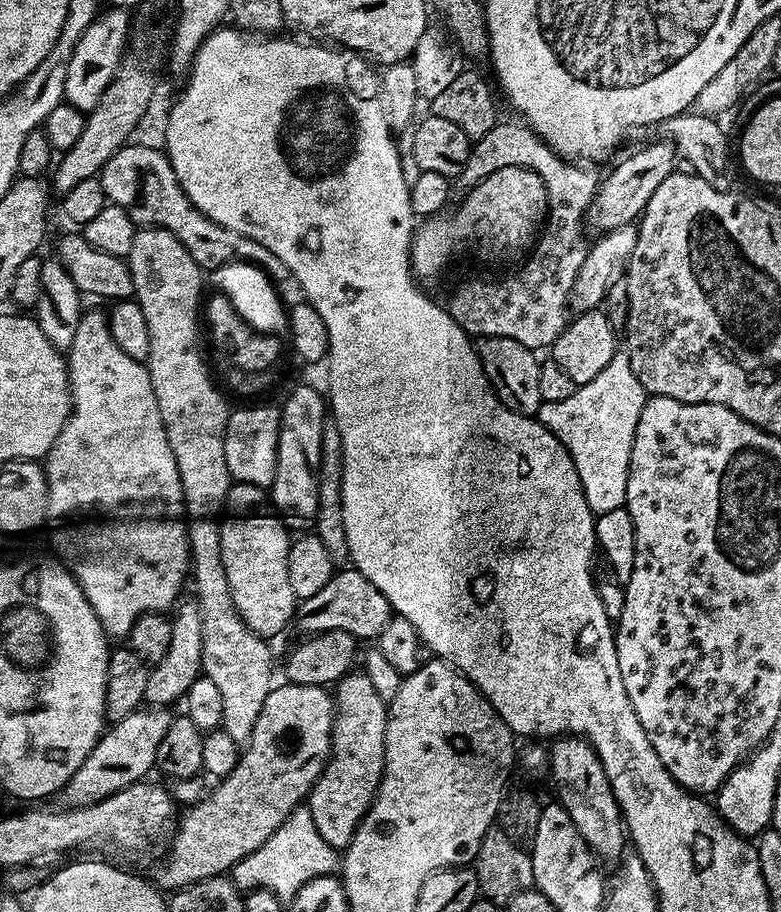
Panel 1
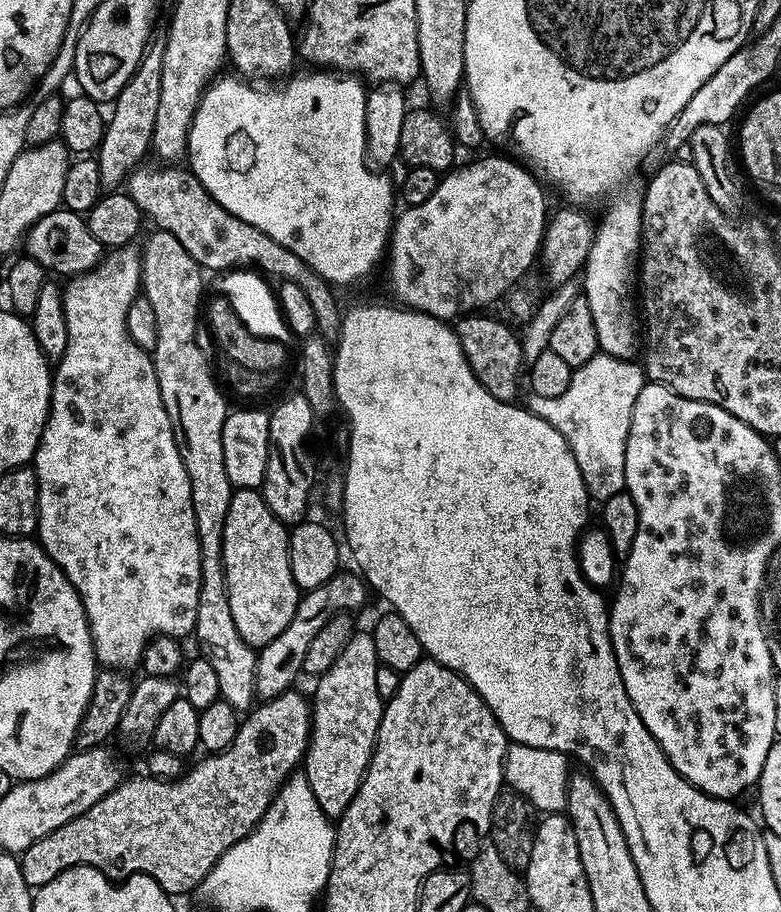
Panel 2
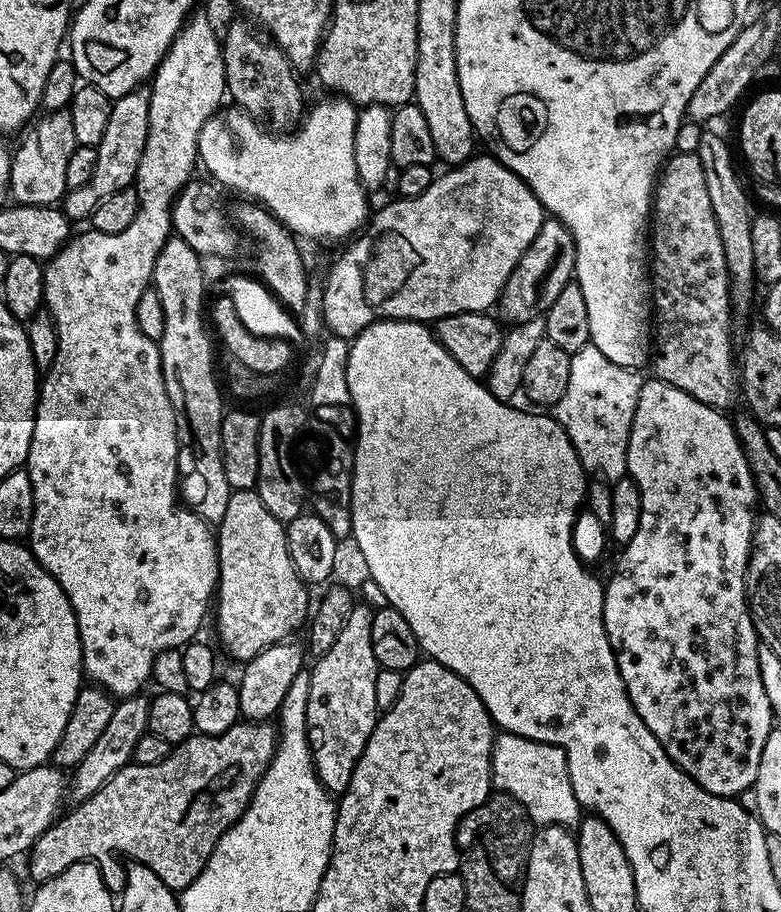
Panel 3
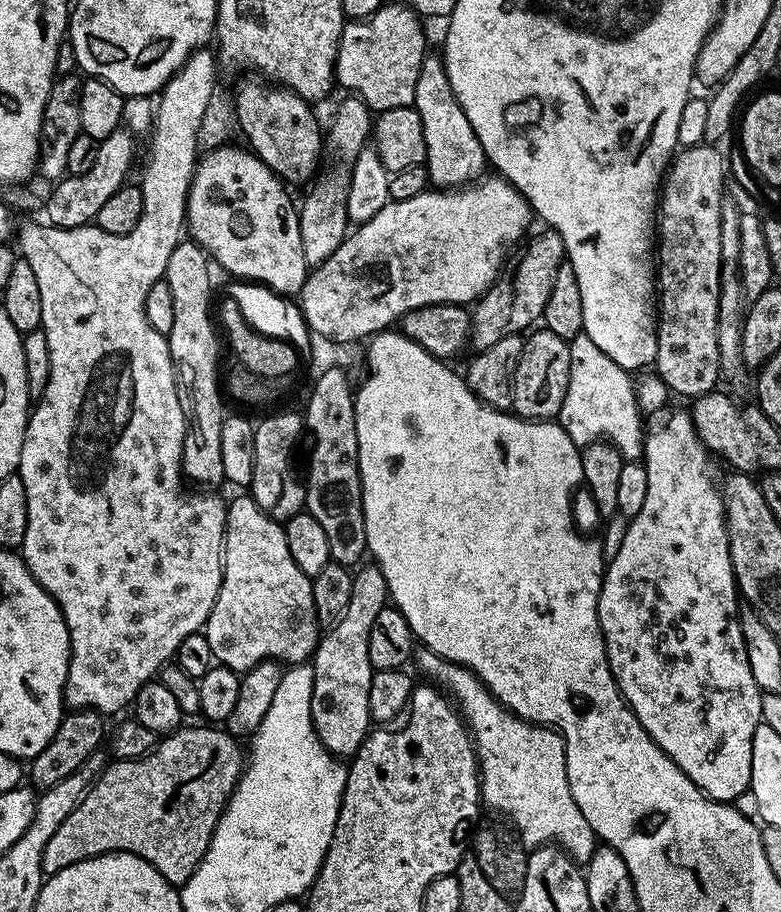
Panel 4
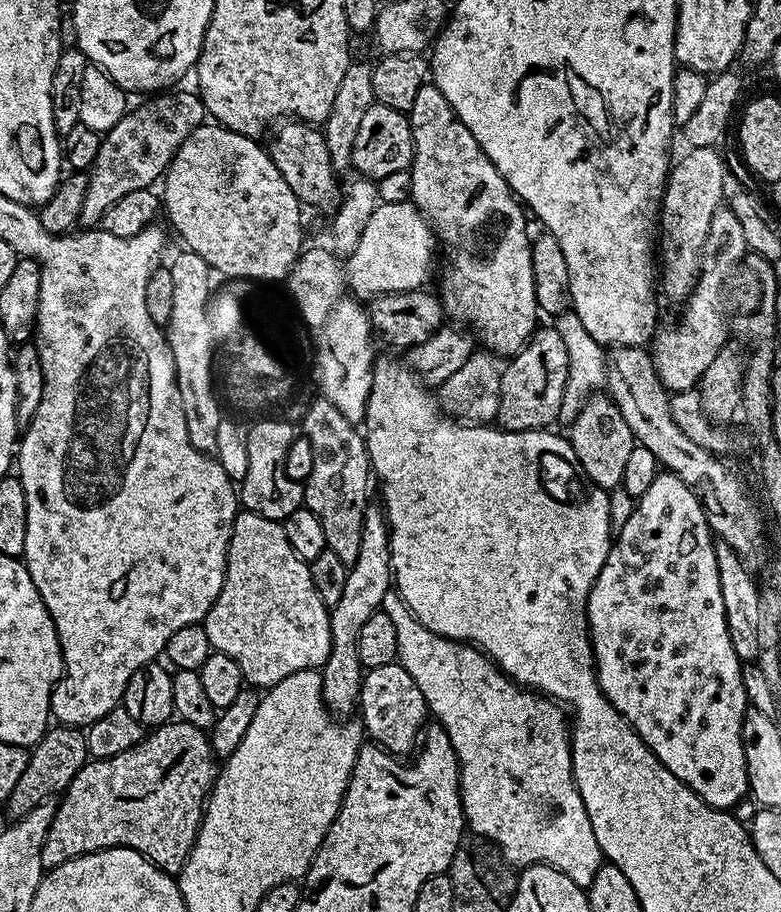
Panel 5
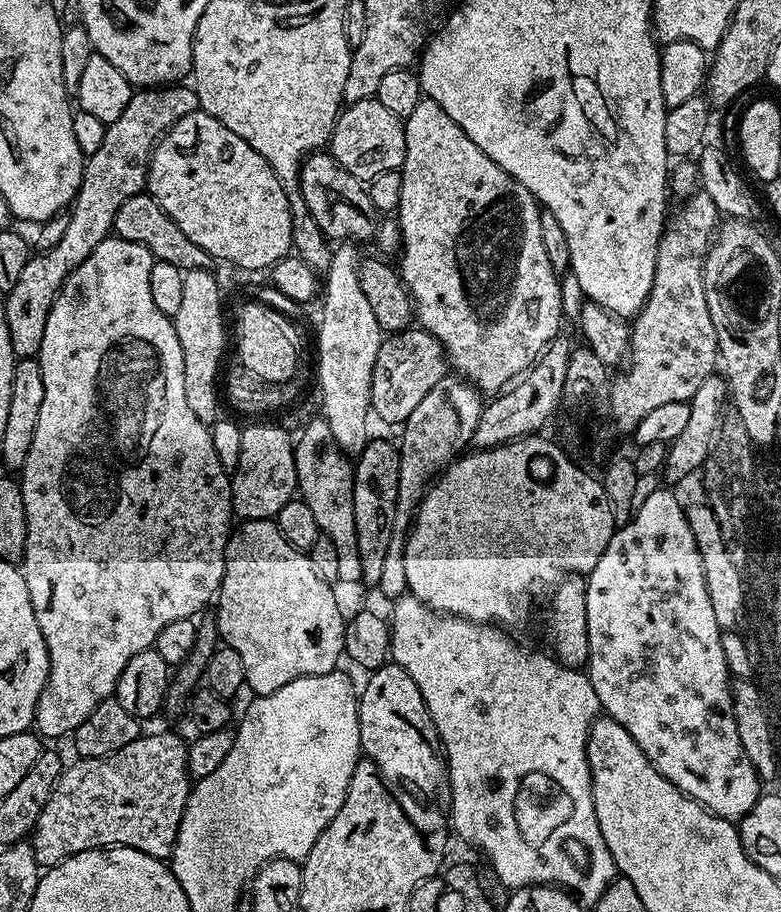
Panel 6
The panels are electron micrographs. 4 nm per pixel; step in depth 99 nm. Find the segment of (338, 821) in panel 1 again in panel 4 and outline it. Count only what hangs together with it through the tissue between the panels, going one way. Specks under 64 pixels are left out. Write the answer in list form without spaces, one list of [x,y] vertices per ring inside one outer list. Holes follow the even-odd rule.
[[[364,567],[355,569],[352,578],[354,586],[350,590],[346,614],[342,614],[333,628],[321,635],[320,643],[310,657],[314,670],[314,698],[310,698],[314,730],[322,746],[326,746],[328,753],[337,758],[355,756],[373,723],[370,714],[370,682],[374,669],[370,662],[370,629],[374,627],[378,614],[382,614],[390,597],[386,578],[379,568]]]

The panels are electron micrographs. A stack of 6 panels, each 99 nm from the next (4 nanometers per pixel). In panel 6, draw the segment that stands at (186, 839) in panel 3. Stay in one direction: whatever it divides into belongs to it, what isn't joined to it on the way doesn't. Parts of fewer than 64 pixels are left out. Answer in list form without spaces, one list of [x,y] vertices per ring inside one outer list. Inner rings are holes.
[[[152,732],[141,734],[137,740],[130,742],[130,746],[122,746],[122,750],[112,752],[108,756],[90,756],[77,759],[77,764],[69,763],[64,769],[64,773],[58,778],[58,782],[52,788],[50,798],[46,806],[42,806],[42,814],[38,814],[38,822],[30,837],[30,843],[34,850],[34,858],[41,869],[47,870],[60,864],[66,858],[70,858],[79,852],[85,852],[91,848],[133,848],[142,850],[142,854],[150,854],[154,858],[167,861],[174,850],[174,842],[178,836],[178,826],[182,822],[184,807],[188,801],[190,791],[190,777],[188,775],[188,744],[180,736],[175,736],[172,732]]]

